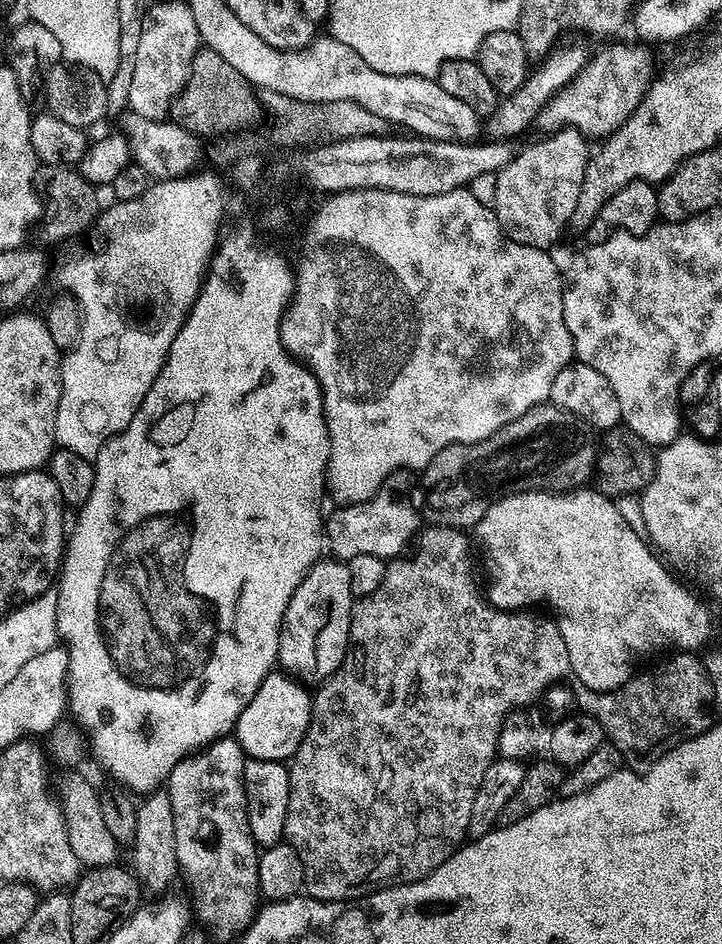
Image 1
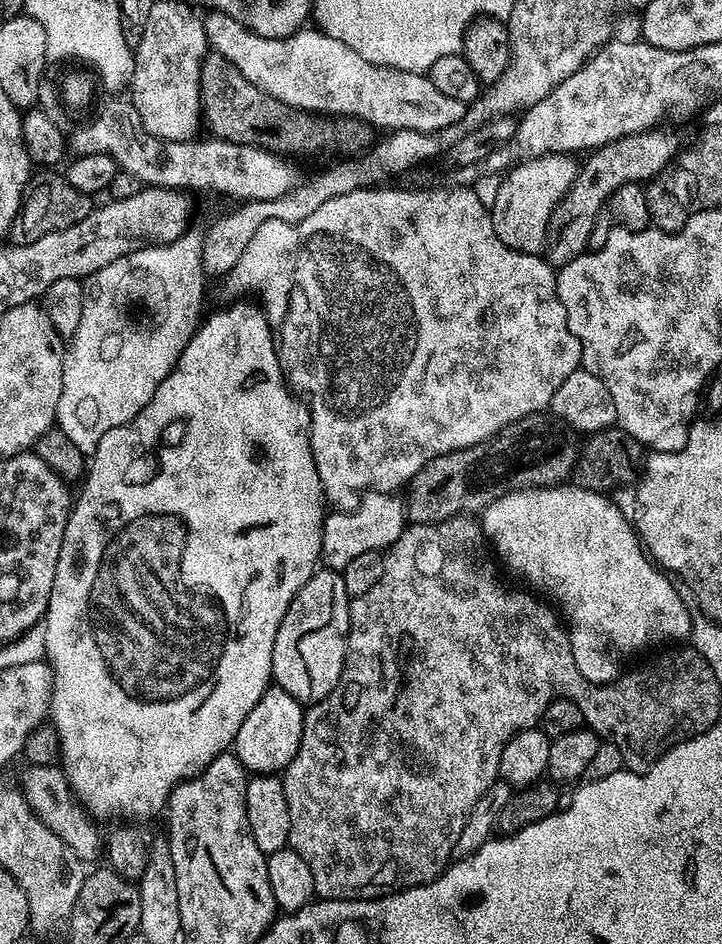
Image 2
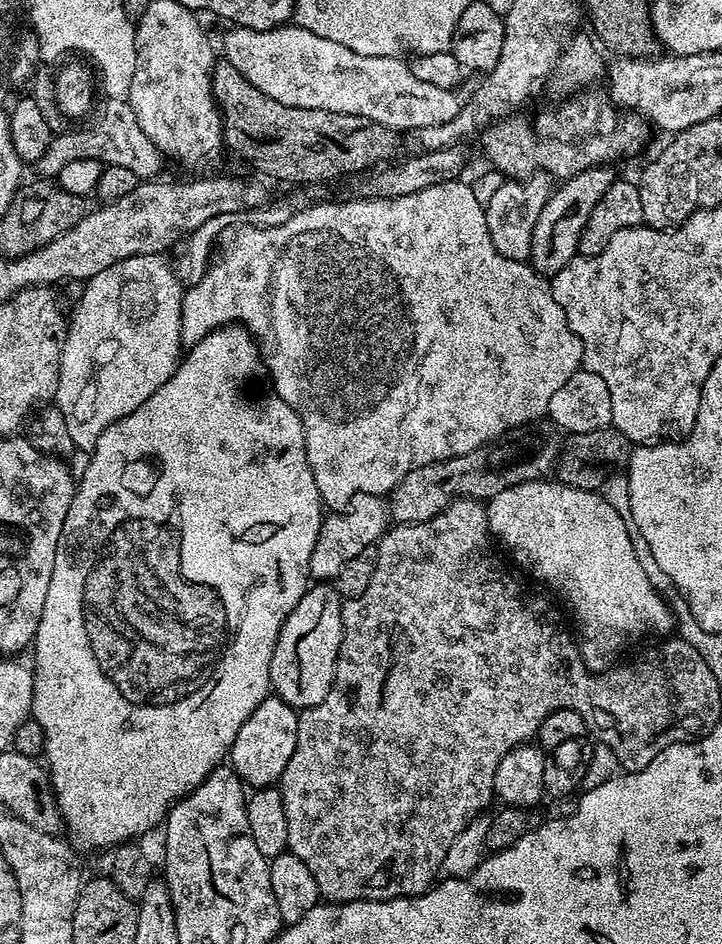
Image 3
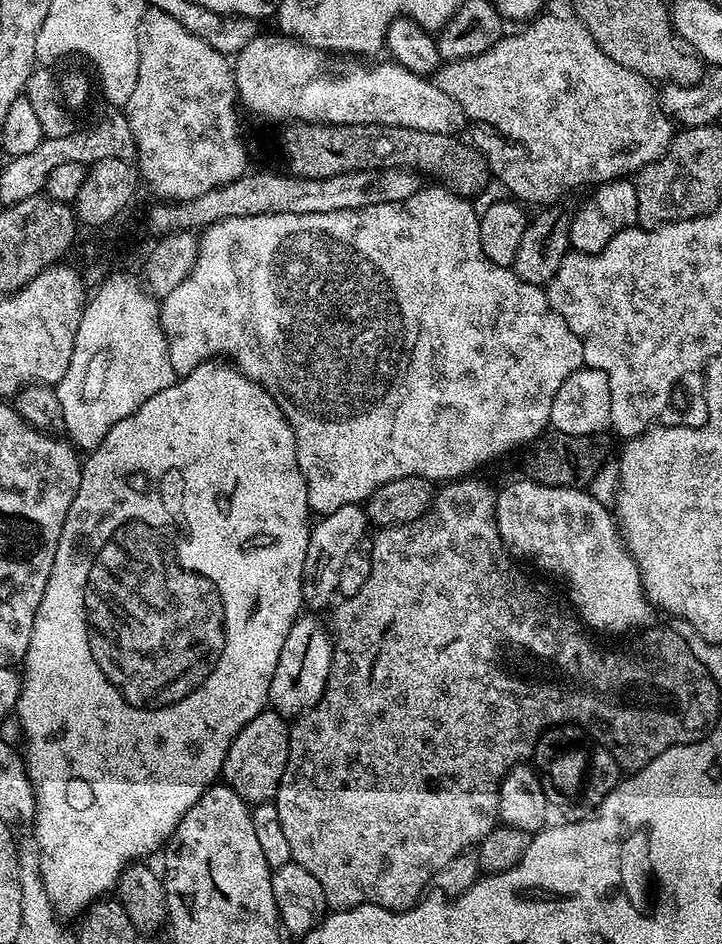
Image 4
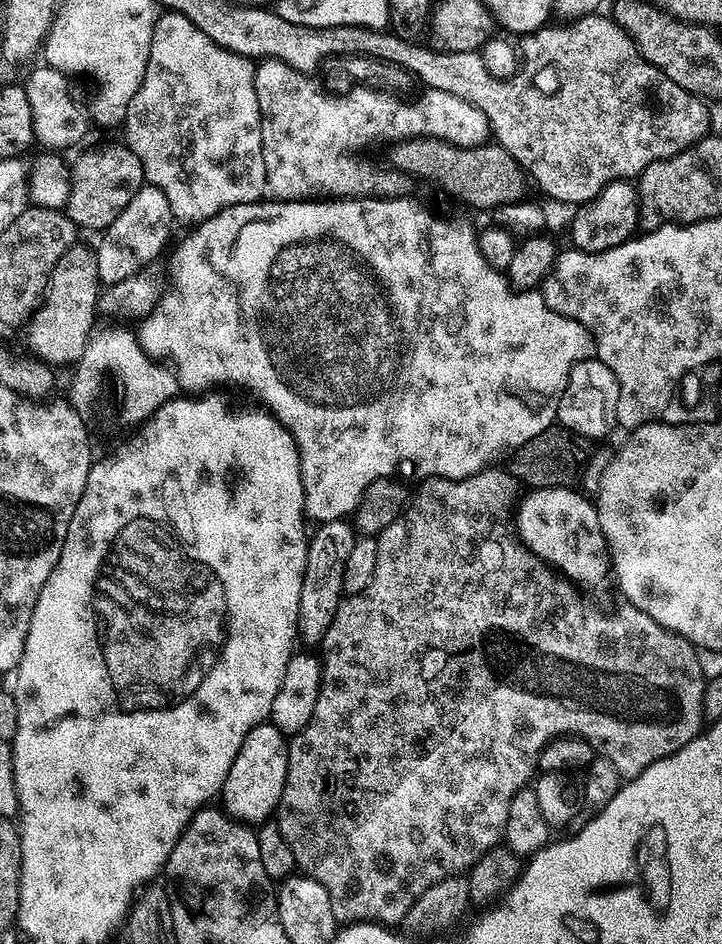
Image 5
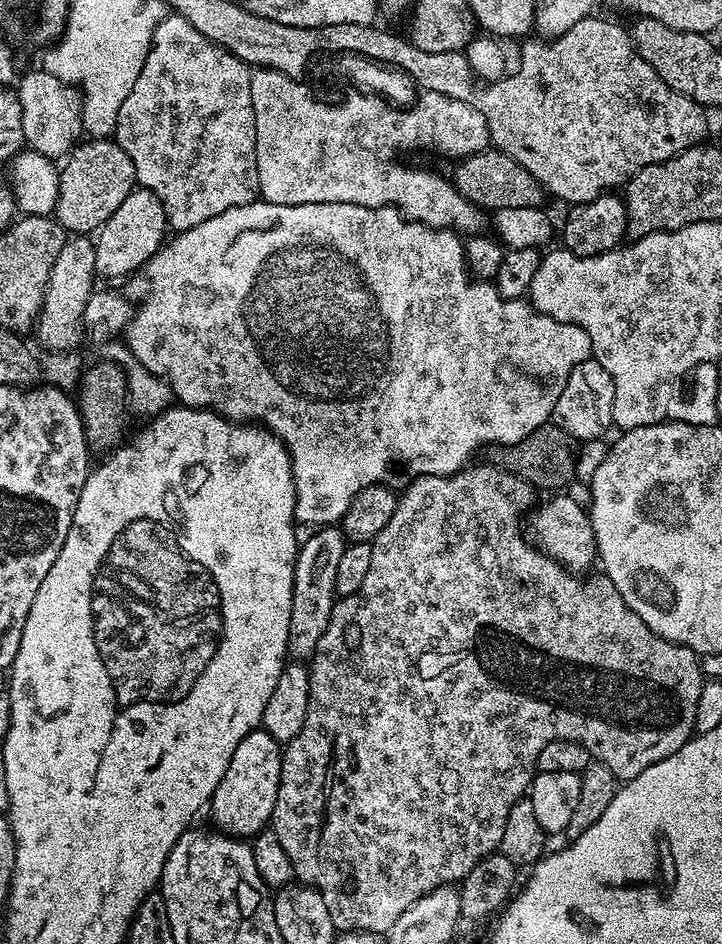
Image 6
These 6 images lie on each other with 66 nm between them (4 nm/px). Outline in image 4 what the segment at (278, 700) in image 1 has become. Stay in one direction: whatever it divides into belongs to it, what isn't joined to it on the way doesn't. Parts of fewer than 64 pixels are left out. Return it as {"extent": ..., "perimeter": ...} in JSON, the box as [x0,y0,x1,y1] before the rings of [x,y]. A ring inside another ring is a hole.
{"extent":[222,710,289,805],"perimeter":[[[265,710],[259,712],[234,738],[224,759],[222,780],[248,801],[249,805],[263,804],[275,797],[288,761],[289,727],[285,717],[276,711]]]}

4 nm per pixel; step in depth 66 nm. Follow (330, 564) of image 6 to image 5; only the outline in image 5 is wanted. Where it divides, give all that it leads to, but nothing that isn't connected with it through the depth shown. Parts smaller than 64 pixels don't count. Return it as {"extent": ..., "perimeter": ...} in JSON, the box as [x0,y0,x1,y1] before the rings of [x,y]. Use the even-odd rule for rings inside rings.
{"extent":[298,519,357,645],"perimeter":[[[347,519],[323,521],[317,527],[314,536],[309,539],[306,570],[302,578],[302,598],[298,602],[298,636],[301,641],[306,640],[317,645],[323,641],[330,622],[334,622],[334,614],[345,595],[342,570],[346,558],[350,558],[350,550],[354,550],[357,539],[357,533]]]}

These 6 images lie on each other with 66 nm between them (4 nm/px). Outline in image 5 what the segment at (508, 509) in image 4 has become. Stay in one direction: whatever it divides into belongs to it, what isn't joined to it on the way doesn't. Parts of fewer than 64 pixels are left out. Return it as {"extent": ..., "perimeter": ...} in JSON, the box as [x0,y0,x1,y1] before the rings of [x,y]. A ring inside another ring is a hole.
{"extent":[514,487,610,589],"perimeter":[[[575,487],[531,489],[527,493],[529,496],[524,501],[521,499],[515,509],[514,532],[520,543],[529,552],[534,553],[557,573],[562,574],[565,580],[581,589],[596,588],[607,576],[610,576],[610,560],[606,555],[604,535],[602,534],[602,526],[598,522],[595,503],[589,497],[587,500],[582,493],[576,491]]]}

